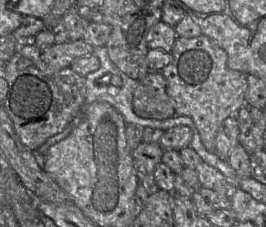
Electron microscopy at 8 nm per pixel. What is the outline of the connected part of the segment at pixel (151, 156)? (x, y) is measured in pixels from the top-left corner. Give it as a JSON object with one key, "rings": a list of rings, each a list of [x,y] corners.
{"rings":[[[144,141],[131,151],[136,175],[149,194],[160,189],[155,182],[154,171],[156,166],[162,162],[163,151],[158,143]]]}

